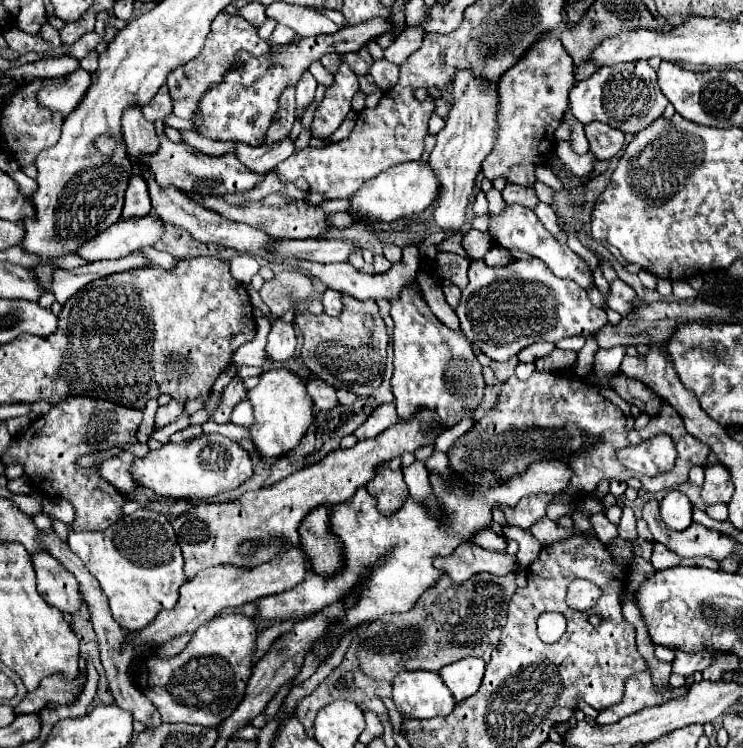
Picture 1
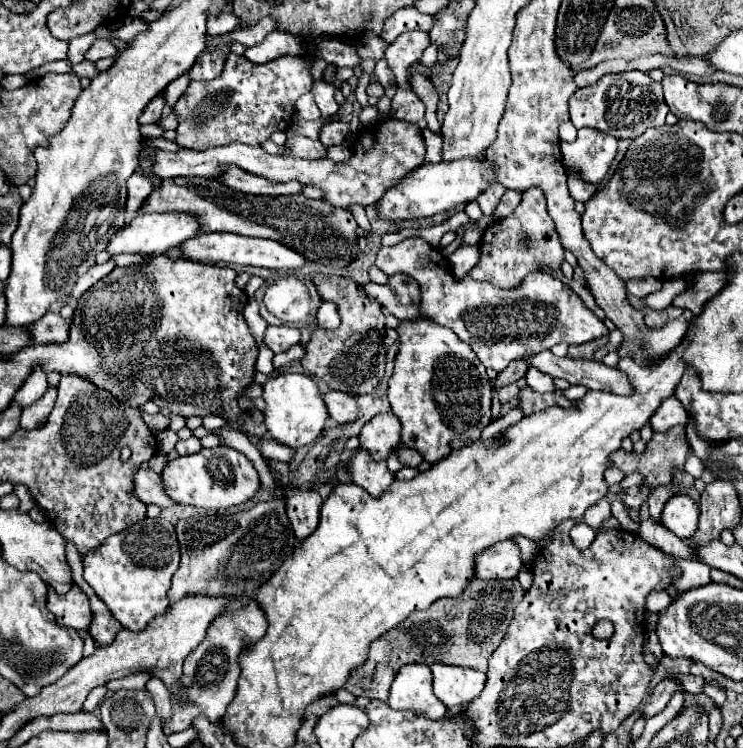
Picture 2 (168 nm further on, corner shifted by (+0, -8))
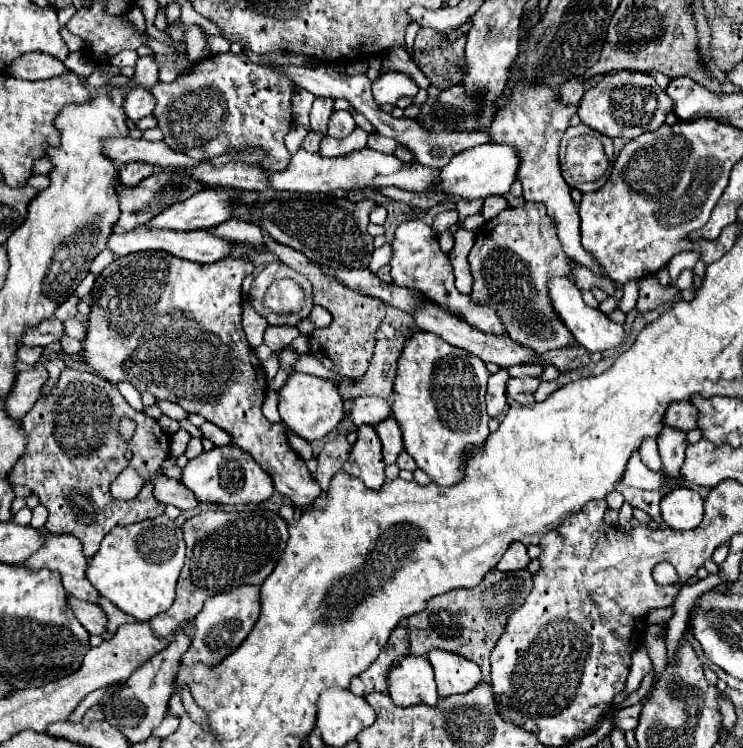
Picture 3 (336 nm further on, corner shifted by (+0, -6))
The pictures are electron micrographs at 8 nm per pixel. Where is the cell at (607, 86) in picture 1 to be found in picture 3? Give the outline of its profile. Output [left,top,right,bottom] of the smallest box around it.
[577,71,671,139]

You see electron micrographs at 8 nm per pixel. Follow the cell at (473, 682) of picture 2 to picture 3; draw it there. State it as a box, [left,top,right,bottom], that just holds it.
[427,649,481,697]

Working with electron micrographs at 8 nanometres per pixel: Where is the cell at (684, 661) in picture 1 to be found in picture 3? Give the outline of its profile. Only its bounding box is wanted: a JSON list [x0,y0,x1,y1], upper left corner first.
[611,703,641,731]

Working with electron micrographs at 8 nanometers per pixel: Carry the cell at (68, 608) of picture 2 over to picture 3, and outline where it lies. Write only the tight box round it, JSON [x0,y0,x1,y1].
[69,597,107,635]

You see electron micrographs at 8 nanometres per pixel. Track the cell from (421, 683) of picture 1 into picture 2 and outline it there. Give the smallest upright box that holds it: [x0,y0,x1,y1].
[389,663,447,719]

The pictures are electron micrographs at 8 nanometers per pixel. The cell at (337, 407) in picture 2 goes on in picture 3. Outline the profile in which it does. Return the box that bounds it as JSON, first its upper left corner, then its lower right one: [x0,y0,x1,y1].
[349,397,391,425]

